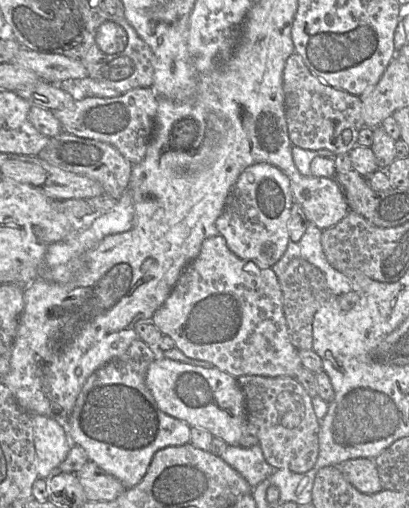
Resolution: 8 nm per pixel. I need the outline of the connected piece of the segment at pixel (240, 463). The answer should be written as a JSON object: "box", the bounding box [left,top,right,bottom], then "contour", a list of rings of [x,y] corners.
{"box":[220,444,281,488],"contour":[[[259,444],[250,448],[228,446],[220,457],[243,476],[252,488],[267,479],[274,470],[281,470],[267,463]]]}

